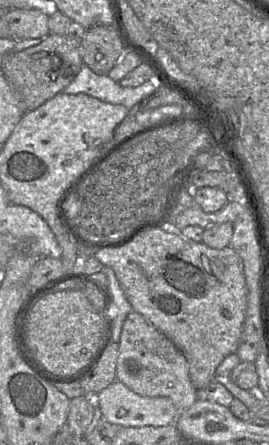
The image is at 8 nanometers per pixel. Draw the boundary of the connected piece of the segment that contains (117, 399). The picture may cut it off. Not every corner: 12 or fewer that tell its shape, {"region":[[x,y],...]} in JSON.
{"region":[[118,380],[94,398],[119,427],[167,426],[171,399],[141,396]]}

